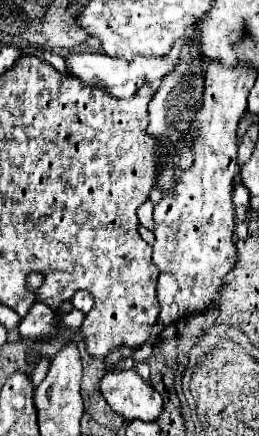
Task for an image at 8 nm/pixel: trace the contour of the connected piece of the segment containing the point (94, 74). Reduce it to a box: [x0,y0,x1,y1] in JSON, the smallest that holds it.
[65,40,183,98]

